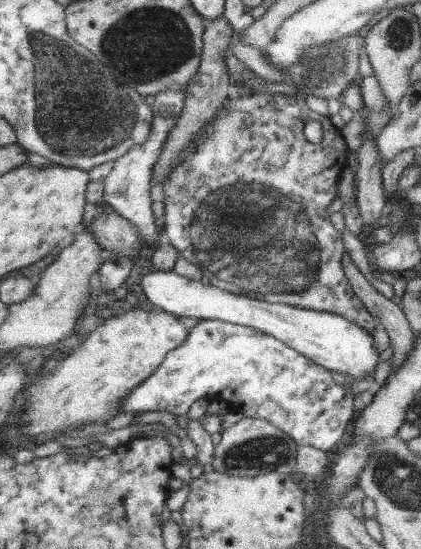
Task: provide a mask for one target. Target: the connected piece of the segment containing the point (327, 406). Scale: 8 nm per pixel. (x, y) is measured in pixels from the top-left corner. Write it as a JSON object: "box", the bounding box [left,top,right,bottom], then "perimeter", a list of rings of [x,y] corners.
{"box":[120,319,355,453],"perimeter":[[[200,319],[198,324],[190,329],[186,343],[174,349],[158,372],[127,396],[120,414],[168,411],[177,416],[187,416],[193,403],[200,398],[206,398],[210,403],[227,402],[231,412],[270,421],[299,446],[311,446],[332,453],[337,441],[345,433],[345,427],[355,415],[354,397],[351,389],[345,389],[335,383],[328,369],[317,365],[277,338],[235,322]]]}

